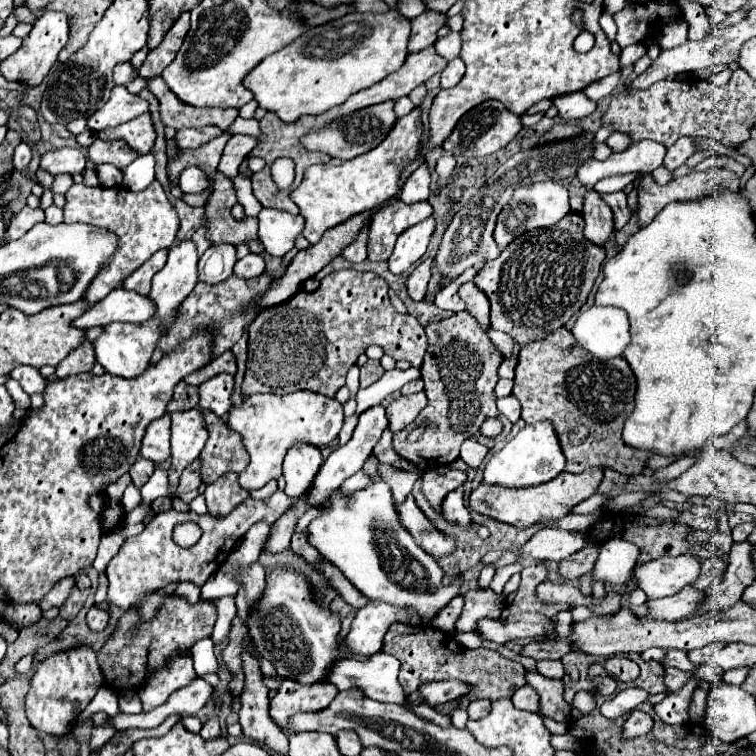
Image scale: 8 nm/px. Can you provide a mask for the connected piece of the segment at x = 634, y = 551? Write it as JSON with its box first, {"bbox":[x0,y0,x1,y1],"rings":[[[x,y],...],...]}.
{"bbox":[591,539,639,585],"rings":[[[609,539],[601,545],[591,569],[591,583],[625,585],[639,557],[639,549],[625,539]]]}

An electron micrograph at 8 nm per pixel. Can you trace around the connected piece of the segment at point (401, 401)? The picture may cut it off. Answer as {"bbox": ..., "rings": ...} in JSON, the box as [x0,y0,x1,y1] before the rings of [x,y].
{"bbox":[387,391,427,433],"rings":[[[423,391],[409,395],[409,397],[395,399],[387,407],[387,419],[389,419],[389,427],[393,429],[393,433],[411,425],[425,405],[427,405],[427,395],[423,395]]]}

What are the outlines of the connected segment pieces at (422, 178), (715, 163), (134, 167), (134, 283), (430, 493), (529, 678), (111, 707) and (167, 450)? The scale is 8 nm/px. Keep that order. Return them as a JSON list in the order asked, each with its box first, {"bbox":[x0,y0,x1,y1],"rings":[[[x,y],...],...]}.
[{"bbox":[401,163,431,203],"rings":[[[421,163],[405,181],[403,189],[401,189],[401,199],[405,203],[417,203],[417,201],[425,201],[429,197],[429,183],[431,183],[431,173],[427,163]]]},{"bbox":[695,155,745,175],"rings":[[[713,155],[713,157],[705,159],[705,161],[701,161],[695,169],[705,171],[705,169],[711,169],[711,167],[727,167],[727,169],[735,171],[737,175],[743,175],[743,171],[745,171],[745,165],[737,163],[735,159],[731,159],[731,157],[727,157],[727,155]]]},{"bbox":[123,155,155,191],"rings":[[[141,155],[123,169],[123,187],[129,191],[143,191],[155,181],[155,157]]]},{"bbox":[123,249,167,295],"rings":[[[159,249],[159,251],[157,251],[153,257],[149,257],[137,271],[133,271],[133,273],[123,281],[123,285],[125,285],[127,289],[133,289],[133,291],[141,293],[141,295],[149,295],[151,279],[153,279],[153,275],[155,275],[157,271],[163,269],[165,261],[167,261],[167,249]]]},{"bbox":[423,469,467,511],"rings":[[[451,469],[445,475],[439,475],[437,471],[425,471],[423,473],[423,493],[429,499],[429,503],[439,511],[441,509],[439,505],[441,505],[443,497],[449,491],[465,485],[465,481],[467,481],[467,473],[465,471]]]},{"bbox":[525,671,571,723],"rings":[[[525,671],[525,681],[541,697],[541,713],[555,721],[567,723],[571,707],[563,701],[563,683],[559,679],[549,679],[537,671]]]},{"bbox":[73,687,119,729],"rings":[[[101,687],[101,691],[97,691],[97,695],[91,699],[91,703],[81,711],[81,715],[77,717],[77,721],[73,723],[73,729],[83,723],[85,719],[91,719],[97,711],[105,711],[109,717],[115,717],[119,711],[119,701],[117,701],[117,695],[115,691],[111,691],[109,687]]]},{"bbox":[141,415,171,465],"rings":[[[163,415],[161,419],[155,419],[143,437],[143,447],[141,447],[141,457],[153,461],[155,465],[163,463],[165,459],[171,457],[171,419],[169,415]]]}]

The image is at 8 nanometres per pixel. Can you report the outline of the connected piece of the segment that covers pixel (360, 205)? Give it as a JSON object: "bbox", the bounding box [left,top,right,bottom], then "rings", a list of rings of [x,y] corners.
{"bbox":[291,107,421,243],"rings":[[[413,107],[405,117],[397,119],[383,143],[379,143],[373,151],[357,155],[351,161],[331,159],[325,165],[309,167],[301,185],[291,191],[291,199],[299,205],[301,215],[305,217],[305,239],[309,243],[317,243],[327,229],[333,229],[353,215],[371,211],[373,207],[393,199],[401,189],[403,171],[417,159],[421,151],[421,135],[421,107]]]}

